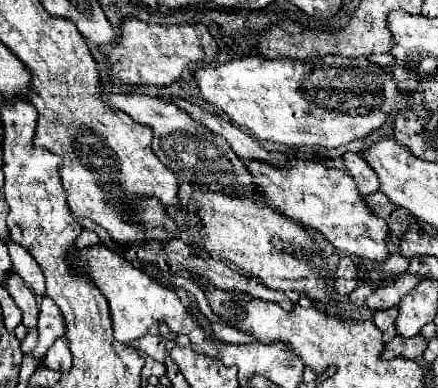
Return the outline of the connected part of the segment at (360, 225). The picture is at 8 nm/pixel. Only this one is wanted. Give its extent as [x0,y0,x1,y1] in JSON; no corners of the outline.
[247,160,387,262]

